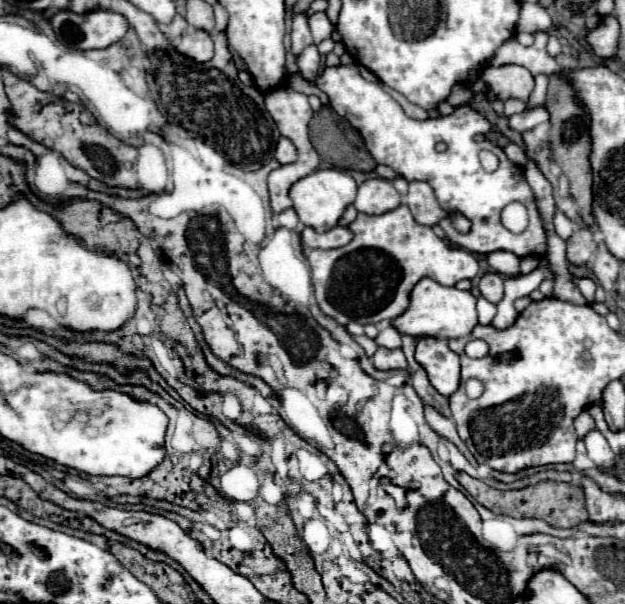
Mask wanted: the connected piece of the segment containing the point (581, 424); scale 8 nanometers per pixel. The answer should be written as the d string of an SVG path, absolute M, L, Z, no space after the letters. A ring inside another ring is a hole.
M583 411L583 413L575 419L575 429L577 429L579 439L585 439L587 431L593 431L593 429L595 429L595 421L591 419L591 415L587 415L587 411Z

